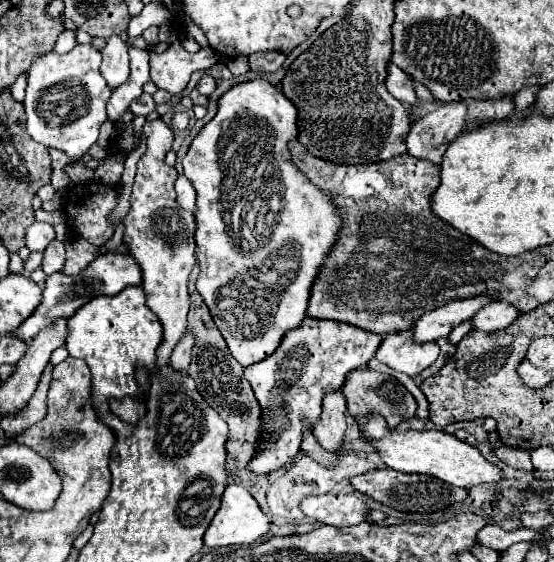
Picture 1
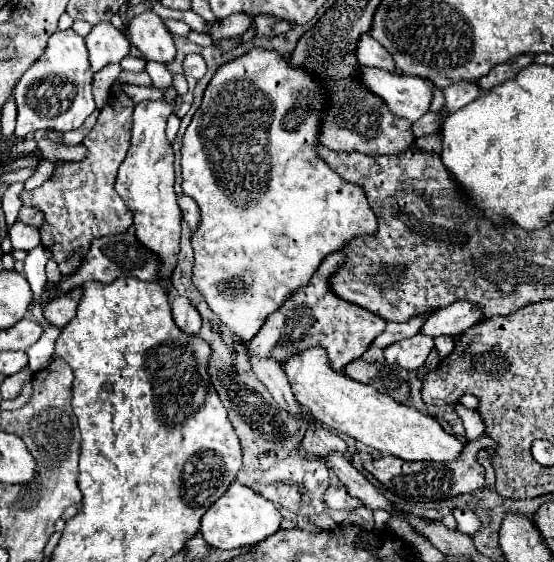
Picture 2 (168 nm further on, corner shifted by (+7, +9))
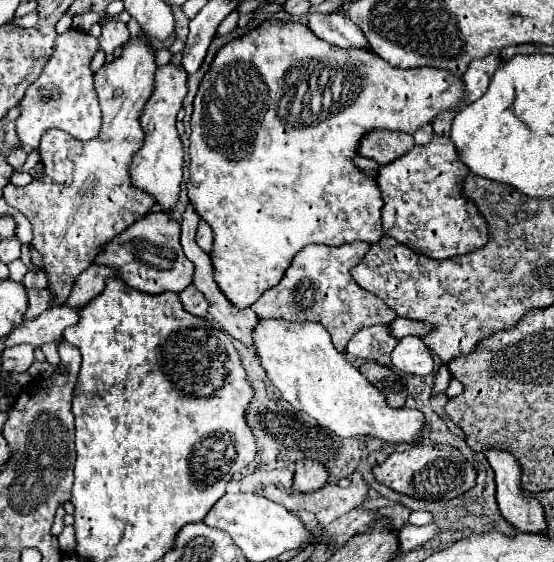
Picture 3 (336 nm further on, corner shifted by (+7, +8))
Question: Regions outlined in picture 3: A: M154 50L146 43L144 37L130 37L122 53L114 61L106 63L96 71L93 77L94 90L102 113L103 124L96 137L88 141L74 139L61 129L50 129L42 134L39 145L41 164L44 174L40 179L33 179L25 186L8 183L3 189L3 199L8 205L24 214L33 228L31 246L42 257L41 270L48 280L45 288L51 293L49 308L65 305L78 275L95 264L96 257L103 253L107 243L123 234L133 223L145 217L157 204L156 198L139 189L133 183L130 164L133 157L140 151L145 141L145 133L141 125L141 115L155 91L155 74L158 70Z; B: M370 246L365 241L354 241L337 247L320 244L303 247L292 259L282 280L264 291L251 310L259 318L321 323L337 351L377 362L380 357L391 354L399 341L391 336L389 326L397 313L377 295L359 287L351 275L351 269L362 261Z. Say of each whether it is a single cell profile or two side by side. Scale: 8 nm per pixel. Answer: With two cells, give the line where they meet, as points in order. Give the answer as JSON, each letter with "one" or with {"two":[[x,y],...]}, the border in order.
{"A":"one","B":{"two":[[388,324],[363,326],[347,341],[343,351]]}}

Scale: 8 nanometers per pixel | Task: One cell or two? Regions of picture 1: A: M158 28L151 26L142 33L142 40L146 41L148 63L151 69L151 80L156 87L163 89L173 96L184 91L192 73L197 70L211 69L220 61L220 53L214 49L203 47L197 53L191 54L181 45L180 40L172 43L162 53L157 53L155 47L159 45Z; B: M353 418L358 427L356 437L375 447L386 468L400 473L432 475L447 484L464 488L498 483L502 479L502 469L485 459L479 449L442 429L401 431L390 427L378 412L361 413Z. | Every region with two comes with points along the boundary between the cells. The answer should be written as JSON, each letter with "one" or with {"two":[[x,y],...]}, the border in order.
{"A":"one","B":"one"}

